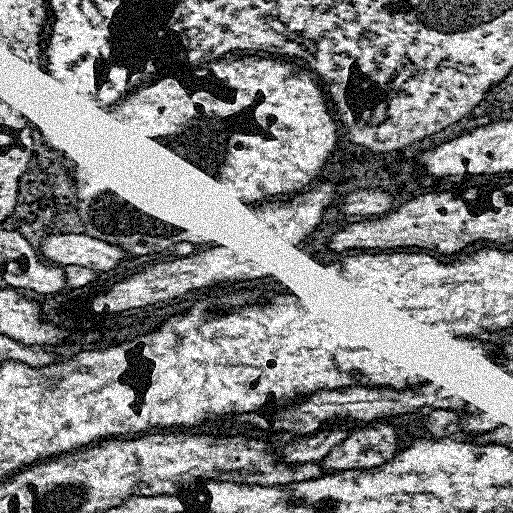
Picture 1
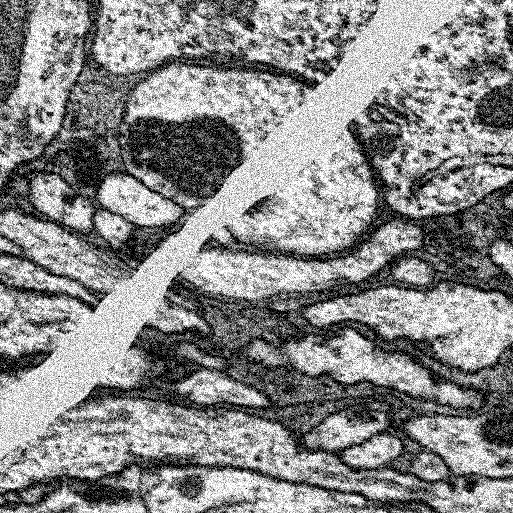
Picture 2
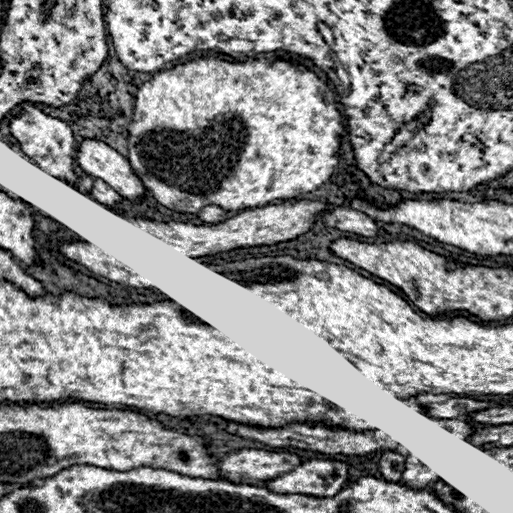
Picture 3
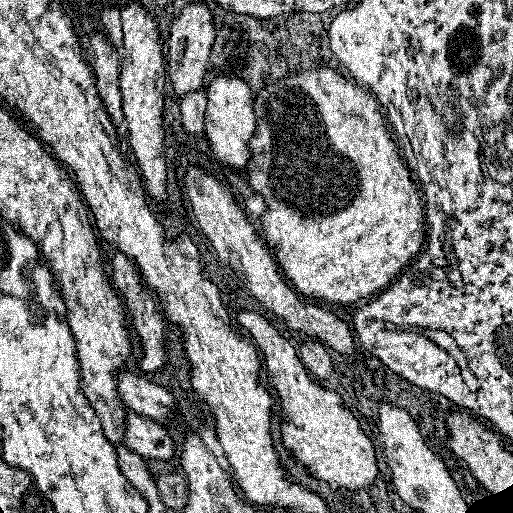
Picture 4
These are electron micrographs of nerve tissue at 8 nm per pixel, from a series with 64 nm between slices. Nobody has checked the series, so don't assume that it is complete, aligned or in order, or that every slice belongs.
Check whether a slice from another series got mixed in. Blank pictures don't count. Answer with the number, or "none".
none

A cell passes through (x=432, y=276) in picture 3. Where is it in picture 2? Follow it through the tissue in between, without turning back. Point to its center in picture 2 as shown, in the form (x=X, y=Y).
(x=464, y=327)

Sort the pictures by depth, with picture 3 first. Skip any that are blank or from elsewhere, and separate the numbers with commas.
3, 1, 4, 2

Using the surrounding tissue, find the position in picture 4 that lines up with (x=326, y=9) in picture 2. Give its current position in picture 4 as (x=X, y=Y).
(x=501, y=212)

